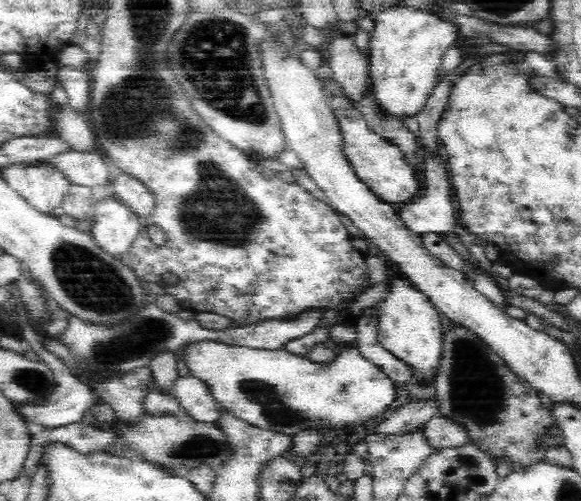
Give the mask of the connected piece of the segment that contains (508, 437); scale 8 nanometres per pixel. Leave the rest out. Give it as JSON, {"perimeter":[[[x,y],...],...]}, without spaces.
{"perimeter":[[[456,323],[442,336],[442,358],[432,398],[435,402],[433,416],[449,420],[465,432],[465,444],[475,446],[491,458],[495,467],[508,461],[513,465],[513,471],[518,472],[547,462],[549,447],[541,441],[549,437],[558,421],[552,410],[543,405],[539,393],[469,327]]]}

